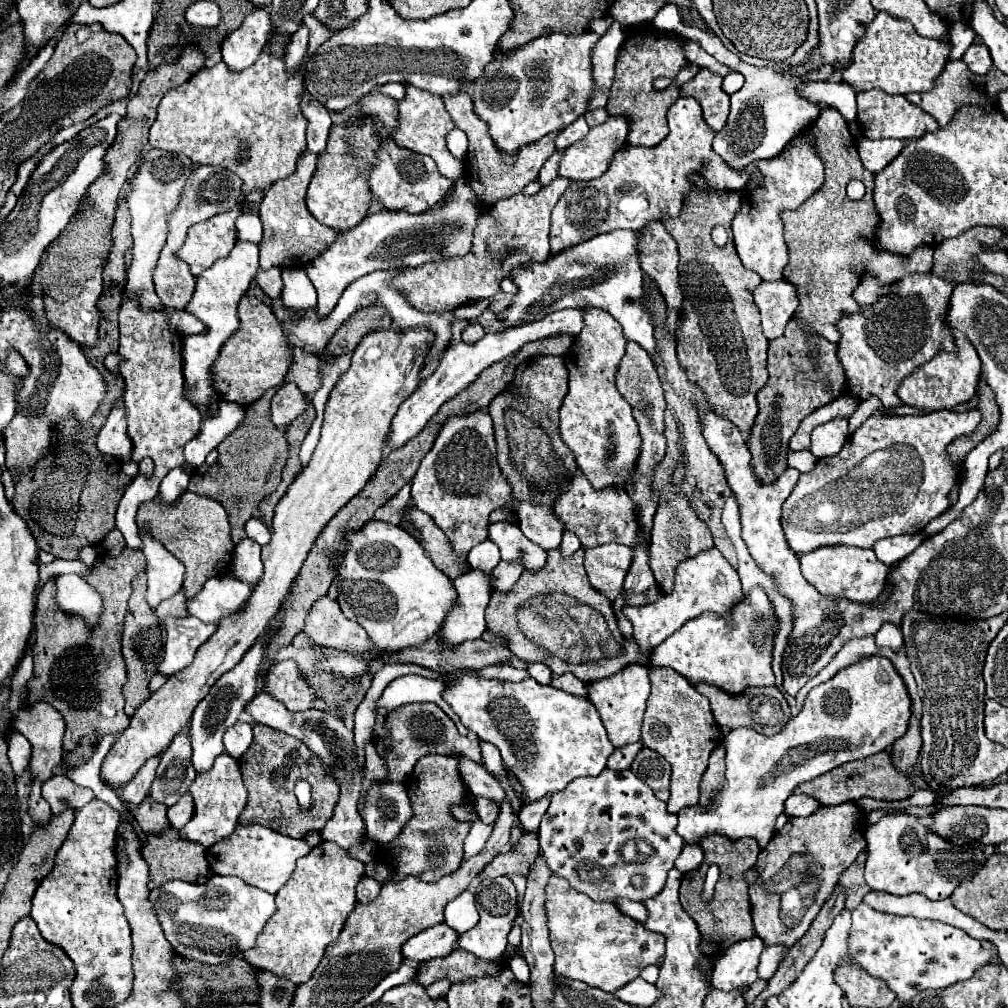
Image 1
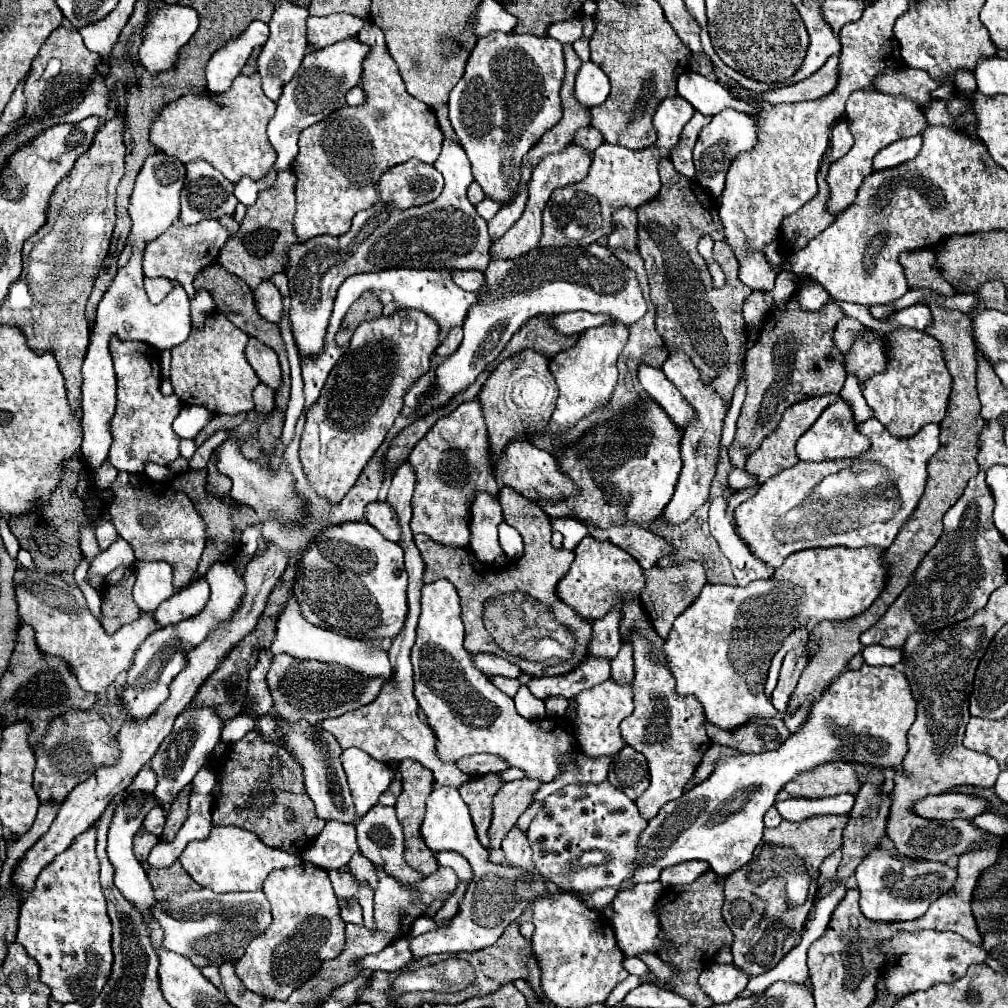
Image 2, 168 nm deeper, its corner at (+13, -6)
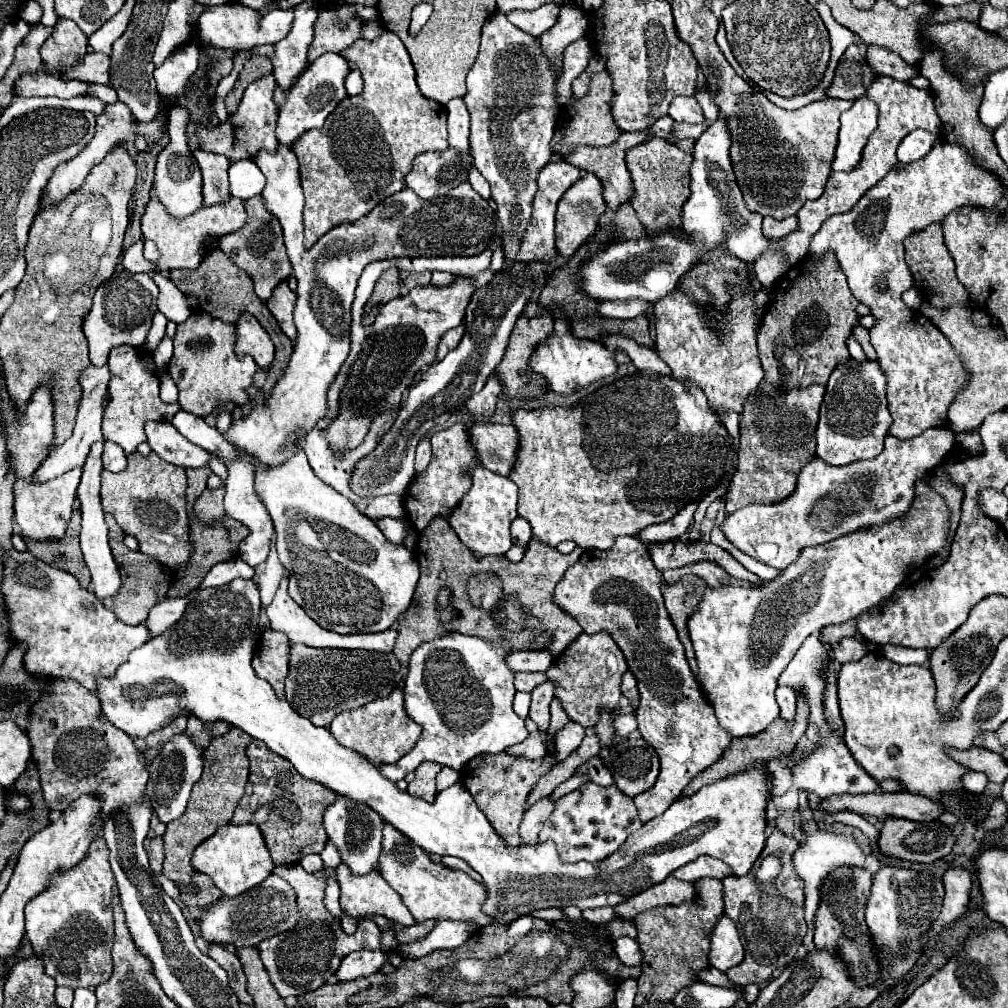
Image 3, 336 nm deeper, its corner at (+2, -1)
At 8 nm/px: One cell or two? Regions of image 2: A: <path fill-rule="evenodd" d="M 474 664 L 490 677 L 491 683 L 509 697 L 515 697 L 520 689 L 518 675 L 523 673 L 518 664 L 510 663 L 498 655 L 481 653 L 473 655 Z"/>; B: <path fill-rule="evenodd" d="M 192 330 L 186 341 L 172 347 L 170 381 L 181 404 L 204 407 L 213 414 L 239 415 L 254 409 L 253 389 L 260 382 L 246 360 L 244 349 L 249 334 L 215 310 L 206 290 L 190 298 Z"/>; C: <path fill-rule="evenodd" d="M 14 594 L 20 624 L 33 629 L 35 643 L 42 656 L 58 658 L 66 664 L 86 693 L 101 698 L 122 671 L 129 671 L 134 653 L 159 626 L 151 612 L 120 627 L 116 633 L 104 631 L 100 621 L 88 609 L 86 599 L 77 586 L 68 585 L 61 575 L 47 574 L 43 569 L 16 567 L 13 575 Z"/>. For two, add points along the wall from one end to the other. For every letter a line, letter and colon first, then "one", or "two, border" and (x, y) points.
A: two, border (490, 677), (499, 674), (517, 678)
B: two, border (215, 311), (211, 312), (199, 327), (194, 327)
C: one

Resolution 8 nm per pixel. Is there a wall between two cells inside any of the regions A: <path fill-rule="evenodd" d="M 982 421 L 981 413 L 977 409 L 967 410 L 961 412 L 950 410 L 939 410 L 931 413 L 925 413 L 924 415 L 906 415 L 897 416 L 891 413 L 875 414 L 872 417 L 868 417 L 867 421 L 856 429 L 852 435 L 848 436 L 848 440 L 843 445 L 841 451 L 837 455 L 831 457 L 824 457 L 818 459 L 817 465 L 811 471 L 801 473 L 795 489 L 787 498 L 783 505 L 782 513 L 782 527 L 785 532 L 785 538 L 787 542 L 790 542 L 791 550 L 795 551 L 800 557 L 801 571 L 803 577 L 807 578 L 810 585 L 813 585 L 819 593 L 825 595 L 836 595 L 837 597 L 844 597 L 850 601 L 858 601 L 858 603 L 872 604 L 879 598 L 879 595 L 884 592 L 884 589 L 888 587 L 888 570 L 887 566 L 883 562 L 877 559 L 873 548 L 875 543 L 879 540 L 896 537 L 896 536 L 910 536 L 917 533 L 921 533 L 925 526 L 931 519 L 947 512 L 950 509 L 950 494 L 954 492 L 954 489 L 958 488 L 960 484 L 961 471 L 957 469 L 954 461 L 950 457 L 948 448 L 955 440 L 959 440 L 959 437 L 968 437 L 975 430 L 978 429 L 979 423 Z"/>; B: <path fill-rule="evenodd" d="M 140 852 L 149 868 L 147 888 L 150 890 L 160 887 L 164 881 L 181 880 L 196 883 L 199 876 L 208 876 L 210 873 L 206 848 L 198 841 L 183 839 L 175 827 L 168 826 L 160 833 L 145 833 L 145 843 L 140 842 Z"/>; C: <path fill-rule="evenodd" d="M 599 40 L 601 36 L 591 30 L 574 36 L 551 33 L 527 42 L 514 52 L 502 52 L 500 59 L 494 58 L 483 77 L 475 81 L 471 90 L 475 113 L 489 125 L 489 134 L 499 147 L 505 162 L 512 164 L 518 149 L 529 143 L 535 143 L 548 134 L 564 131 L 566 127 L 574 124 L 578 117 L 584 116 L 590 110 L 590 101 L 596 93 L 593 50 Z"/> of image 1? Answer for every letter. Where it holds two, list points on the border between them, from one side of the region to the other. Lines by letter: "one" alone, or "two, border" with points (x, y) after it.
A: two, border (871, 549), (852, 545), (829, 545), (799, 555)
B: one
C: one

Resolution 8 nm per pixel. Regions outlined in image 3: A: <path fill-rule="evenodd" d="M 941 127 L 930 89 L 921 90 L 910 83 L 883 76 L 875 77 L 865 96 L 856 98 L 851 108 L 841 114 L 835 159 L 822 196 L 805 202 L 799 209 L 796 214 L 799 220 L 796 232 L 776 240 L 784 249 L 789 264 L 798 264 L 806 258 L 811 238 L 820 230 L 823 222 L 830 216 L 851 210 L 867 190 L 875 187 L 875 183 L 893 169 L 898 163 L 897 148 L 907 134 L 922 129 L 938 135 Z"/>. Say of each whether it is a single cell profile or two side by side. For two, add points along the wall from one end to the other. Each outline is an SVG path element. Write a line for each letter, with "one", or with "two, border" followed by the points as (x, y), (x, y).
A: two, border (864, 96), (877, 106), (876, 126), (866, 139), (856, 166), (849, 170), (832, 171)

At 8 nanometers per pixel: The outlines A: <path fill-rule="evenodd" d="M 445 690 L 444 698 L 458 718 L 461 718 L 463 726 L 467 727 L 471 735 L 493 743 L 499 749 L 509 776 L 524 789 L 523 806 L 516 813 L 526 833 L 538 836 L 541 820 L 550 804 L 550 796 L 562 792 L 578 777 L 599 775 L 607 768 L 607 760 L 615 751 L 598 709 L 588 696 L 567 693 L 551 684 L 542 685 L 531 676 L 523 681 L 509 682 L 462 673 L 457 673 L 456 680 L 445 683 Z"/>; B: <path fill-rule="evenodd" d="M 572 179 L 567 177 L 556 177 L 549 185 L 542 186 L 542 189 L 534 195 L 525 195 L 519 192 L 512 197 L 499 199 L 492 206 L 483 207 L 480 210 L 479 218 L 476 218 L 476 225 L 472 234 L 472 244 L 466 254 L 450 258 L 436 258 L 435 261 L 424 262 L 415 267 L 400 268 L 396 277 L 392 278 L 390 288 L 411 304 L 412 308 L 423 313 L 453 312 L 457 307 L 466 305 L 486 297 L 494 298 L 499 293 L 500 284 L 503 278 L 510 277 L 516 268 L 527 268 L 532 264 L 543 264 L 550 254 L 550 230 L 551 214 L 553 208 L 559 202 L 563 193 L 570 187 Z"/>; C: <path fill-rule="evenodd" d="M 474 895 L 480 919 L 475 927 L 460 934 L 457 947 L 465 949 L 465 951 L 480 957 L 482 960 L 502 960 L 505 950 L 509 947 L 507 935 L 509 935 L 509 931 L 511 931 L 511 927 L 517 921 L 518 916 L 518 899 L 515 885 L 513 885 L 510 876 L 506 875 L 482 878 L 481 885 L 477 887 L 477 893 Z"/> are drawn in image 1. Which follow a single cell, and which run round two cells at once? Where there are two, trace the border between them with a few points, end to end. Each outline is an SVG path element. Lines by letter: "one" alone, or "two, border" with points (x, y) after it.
A: two, border (549, 796), (545, 795), (541, 799), (523, 803)
B: one
C: one

